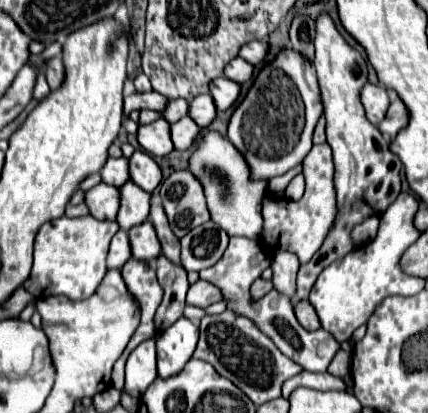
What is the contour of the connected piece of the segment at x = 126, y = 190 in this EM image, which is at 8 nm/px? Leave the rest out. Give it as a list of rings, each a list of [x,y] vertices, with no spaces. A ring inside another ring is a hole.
[[[126,182],[120,188],[120,208],[118,208],[118,224],[124,230],[130,230],[136,224],[142,224],[150,212],[150,194],[144,192],[134,182]]]

